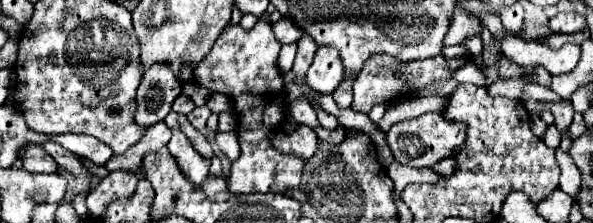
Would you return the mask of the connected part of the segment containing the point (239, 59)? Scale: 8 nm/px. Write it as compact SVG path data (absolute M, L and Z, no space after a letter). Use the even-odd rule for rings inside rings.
M257 21L253 29L245 31L241 25L227 25L217 37L209 55L195 67L195 77L201 87L225 93L233 99L237 123L241 125L239 143L241 157L233 161L227 177L229 191L243 193L285 193L285 189L297 187L301 179L303 159L277 153L267 141L267 133L285 121L285 85L277 69L277 55L281 43L271 31L271 23Z

